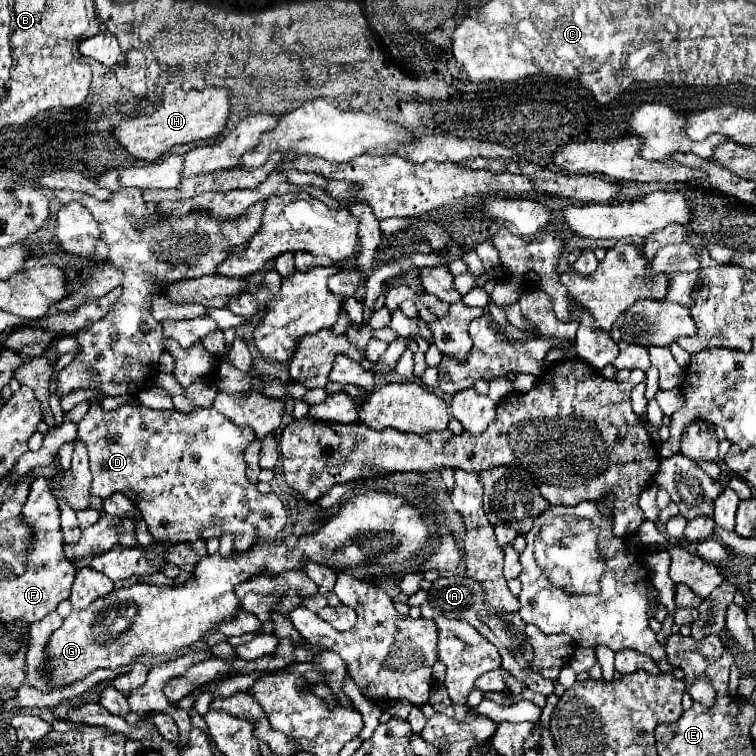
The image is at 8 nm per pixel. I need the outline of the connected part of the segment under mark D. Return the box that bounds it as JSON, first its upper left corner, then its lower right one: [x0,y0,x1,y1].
[77,403,287,581]

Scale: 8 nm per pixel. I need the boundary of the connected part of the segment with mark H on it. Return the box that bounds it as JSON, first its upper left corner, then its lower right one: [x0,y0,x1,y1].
[113,83,231,161]

